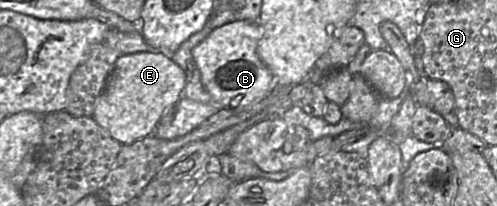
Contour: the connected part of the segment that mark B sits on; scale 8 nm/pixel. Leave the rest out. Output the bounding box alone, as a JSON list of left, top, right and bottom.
[192,20,277,111]

